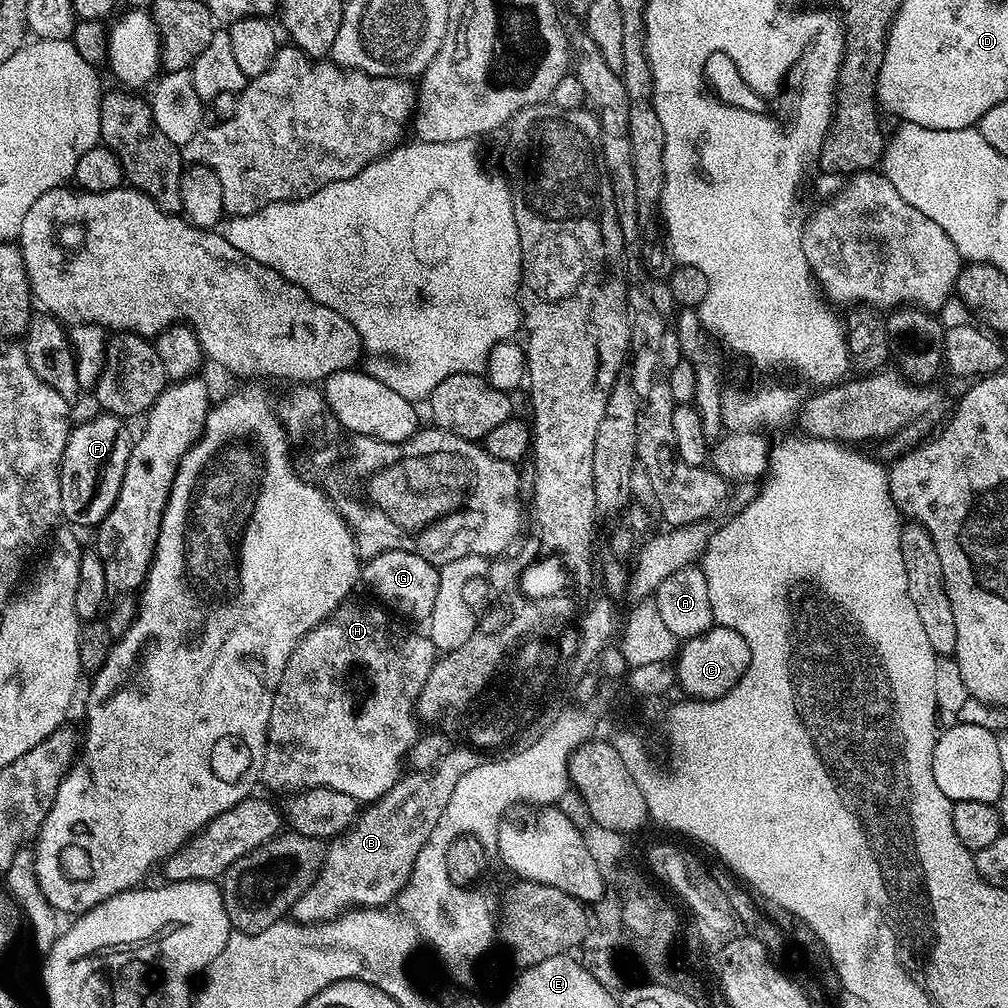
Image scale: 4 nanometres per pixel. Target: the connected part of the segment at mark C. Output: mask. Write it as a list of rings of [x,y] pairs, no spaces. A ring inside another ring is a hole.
[[[714,626],[679,645],[674,656],[679,691],[684,691],[683,695],[693,700],[716,700],[744,677],[749,662],[750,646],[746,646],[746,638],[726,626]]]

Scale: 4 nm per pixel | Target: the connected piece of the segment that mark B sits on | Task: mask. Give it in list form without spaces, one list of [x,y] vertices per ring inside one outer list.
[[[471,746],[463,747],[453,747],[452,752],[430,769],[412,770],[401,775],[399,782],[381,800],[369,803],[345,832],[332,837],[327,845],[320,873],[295,897],[297,900],[292,904],[291,916],[295,923],[322,924],[343,916],[349,910],[380,908],[388,906],[388,903],[391,905],[397,899],[401,890],[407,886],[419,850],[430,837],[430,830],[434,830],[438,818],[442,818],[442,810],[446,810],[446,802],[450,802],[450,797],[458,787],[458,781],[469,770],[474,770],[474,766],[482,763],[481,753],[477,749]]]

